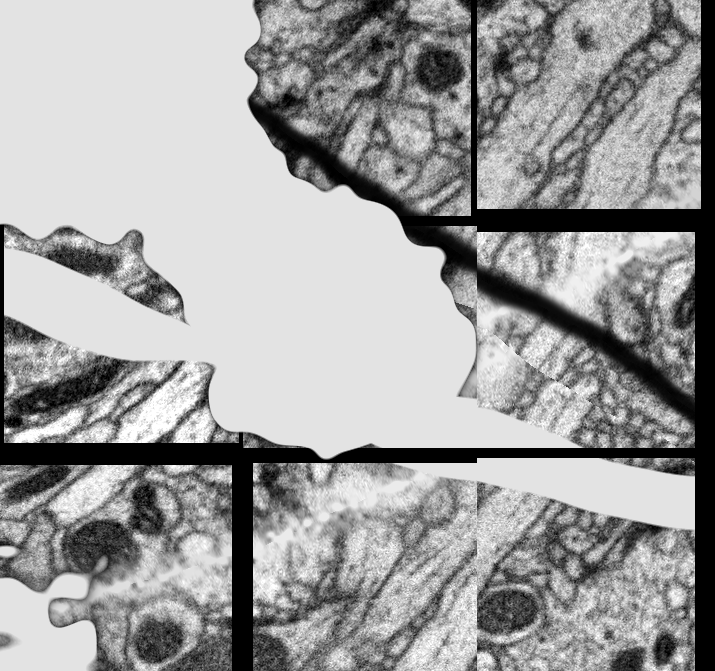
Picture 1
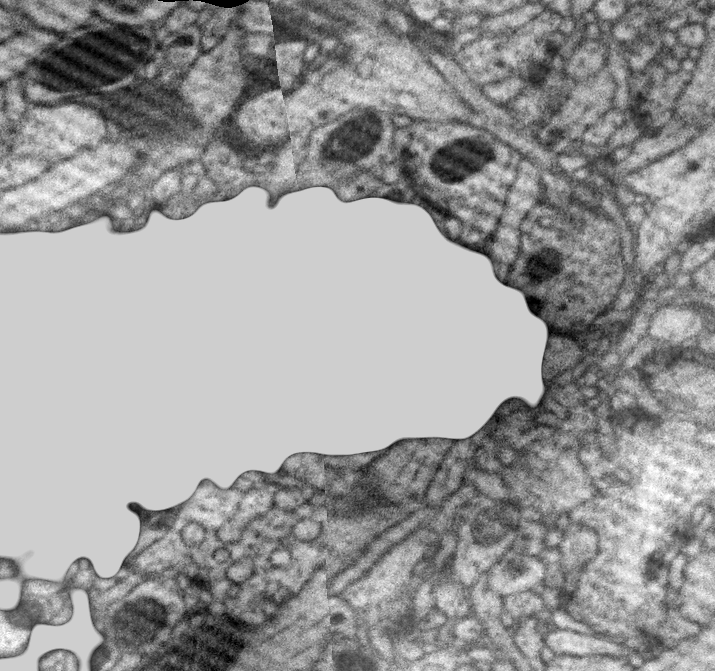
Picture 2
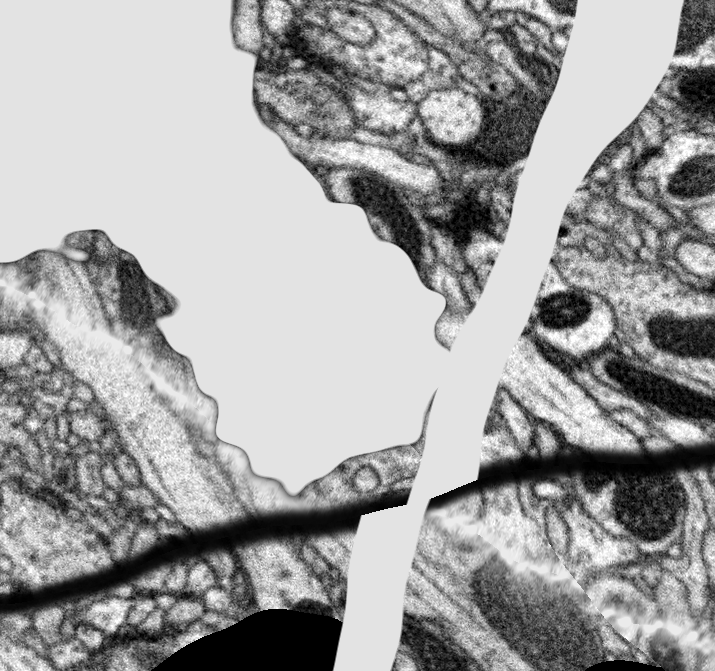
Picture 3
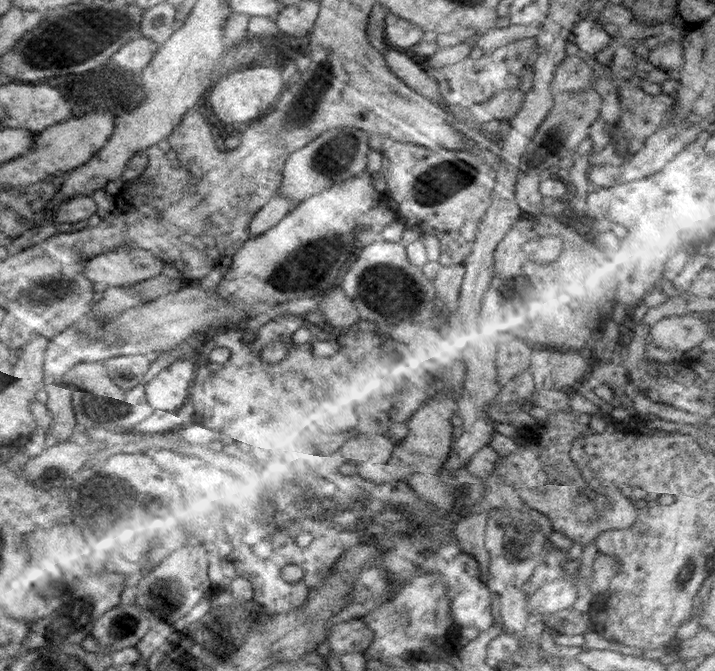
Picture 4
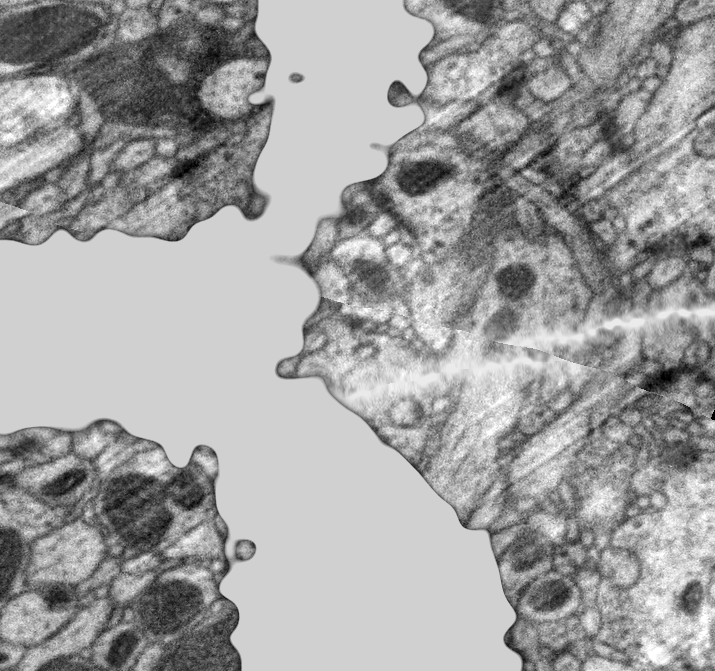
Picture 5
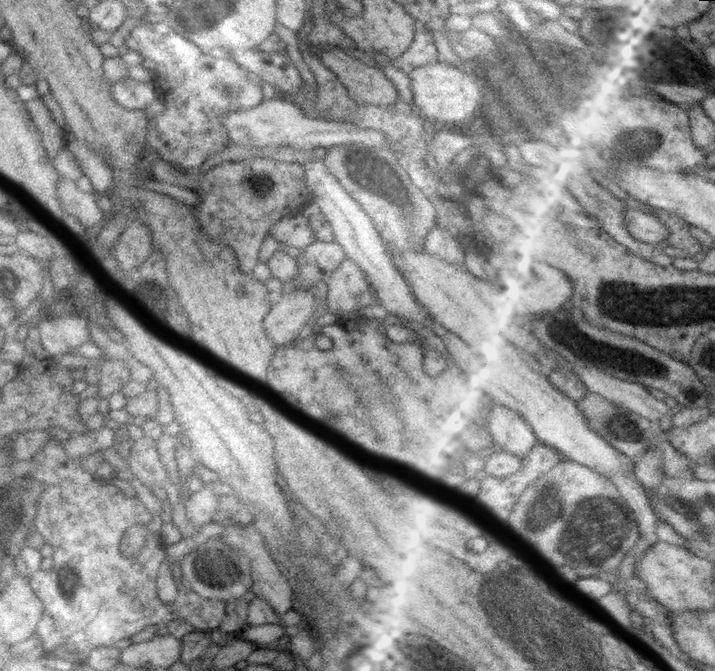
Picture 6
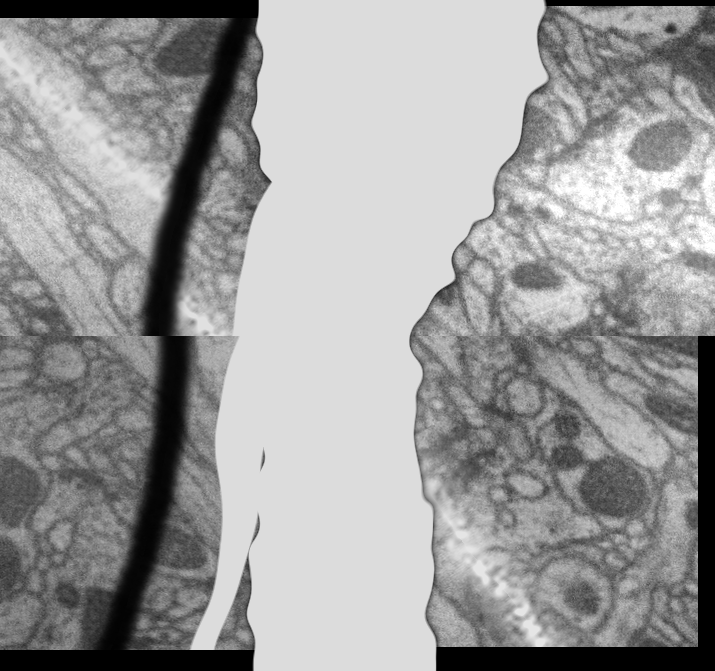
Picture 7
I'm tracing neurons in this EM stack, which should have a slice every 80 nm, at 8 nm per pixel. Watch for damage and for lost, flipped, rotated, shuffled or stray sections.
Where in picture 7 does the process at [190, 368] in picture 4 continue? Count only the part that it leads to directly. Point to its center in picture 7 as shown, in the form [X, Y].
[525, 397]

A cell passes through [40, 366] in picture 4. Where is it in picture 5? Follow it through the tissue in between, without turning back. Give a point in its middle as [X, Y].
[88, 438]

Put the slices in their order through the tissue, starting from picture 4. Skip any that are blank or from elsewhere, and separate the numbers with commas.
4, 2, 5, 6, 3, 1, 7

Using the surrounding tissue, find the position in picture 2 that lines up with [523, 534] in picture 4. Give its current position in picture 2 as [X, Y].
[493, 515]

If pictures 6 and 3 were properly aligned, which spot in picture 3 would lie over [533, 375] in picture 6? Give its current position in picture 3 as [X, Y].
[592, 412]

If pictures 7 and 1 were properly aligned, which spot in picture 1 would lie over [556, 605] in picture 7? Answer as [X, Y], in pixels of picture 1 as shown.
[182, 652]

